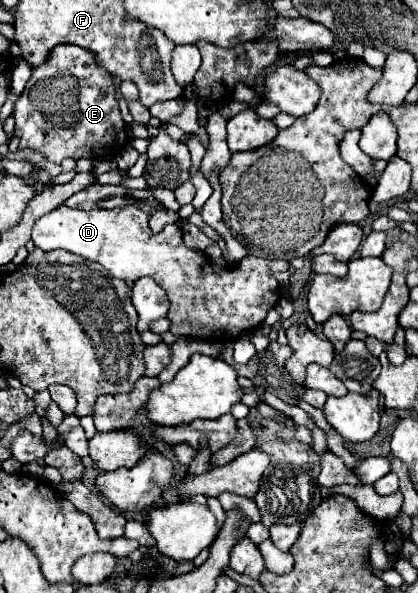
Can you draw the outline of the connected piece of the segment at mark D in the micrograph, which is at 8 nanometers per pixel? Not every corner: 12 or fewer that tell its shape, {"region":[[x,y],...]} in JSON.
{"region":[[138,207],[36,219],[32,241],[152,277],[174,335],[234,341],[280,299],[288,261],[217,274],[170,223]]}

